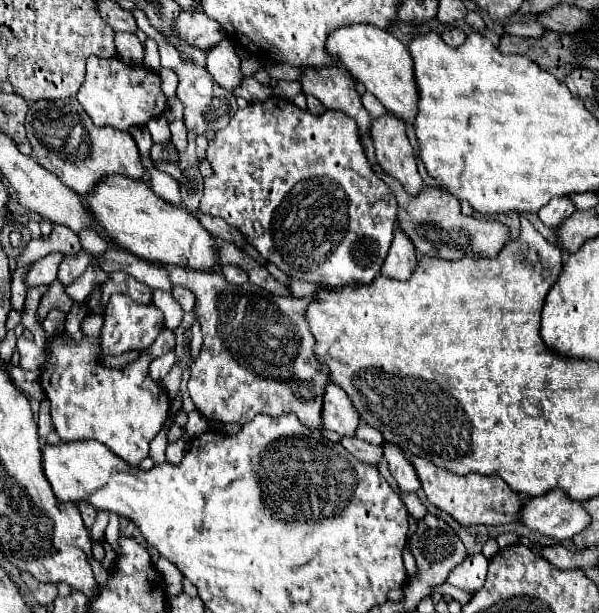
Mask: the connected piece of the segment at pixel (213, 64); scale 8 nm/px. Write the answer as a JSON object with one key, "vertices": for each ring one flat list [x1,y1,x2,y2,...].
{"vertices":[[223,39,213,49,207,49,205,55,207,55,205,69,213,75,213,79,221,87,233,91,241,83,241,71,239,71,241,59,235,53,235,45,229,39]]}

